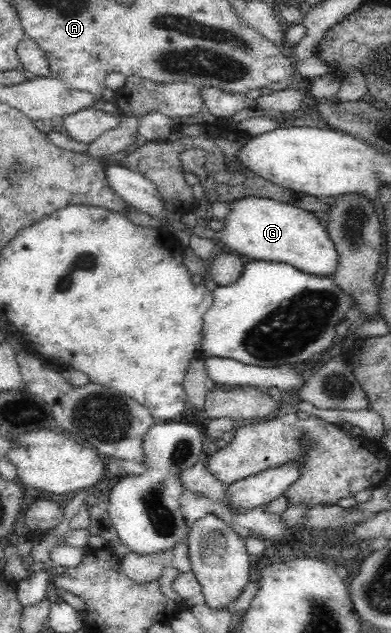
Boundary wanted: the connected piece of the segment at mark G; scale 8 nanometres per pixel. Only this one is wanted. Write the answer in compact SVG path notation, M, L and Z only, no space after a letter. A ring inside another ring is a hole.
M244 196L236 198L229 203L229 211L223 218L223 226L220 230L207 227L196 229L200 237L218 240L231 248L235 254L248 260L270 260L276 263L291 265L307 274L318 276L333 276L338 265L338 253L330 236L326 233L326 227L308 211L290 203L282 203L275 200L258 198L256 196Z

